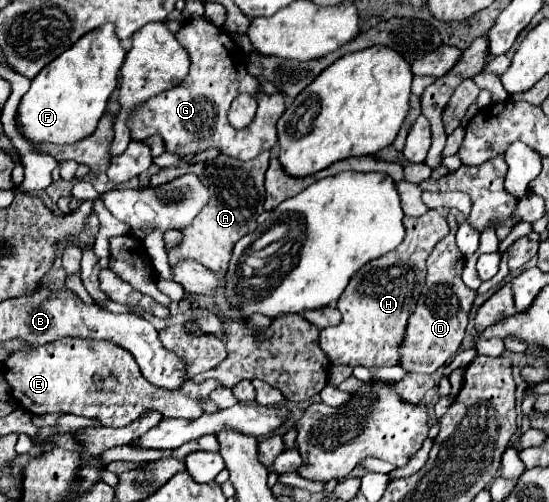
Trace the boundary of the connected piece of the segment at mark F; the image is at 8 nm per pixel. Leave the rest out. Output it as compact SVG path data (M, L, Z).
M110 23L78 39L68 51L56 57L32 79L30 89L16 111L22 135L34 145L68 145L92 135L106 111L108 97L118 87L118 71L124 63L124 55L126 51L114 33L114 25Z

